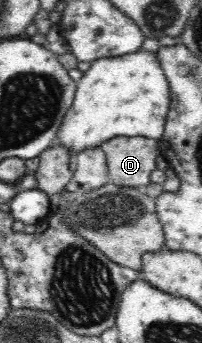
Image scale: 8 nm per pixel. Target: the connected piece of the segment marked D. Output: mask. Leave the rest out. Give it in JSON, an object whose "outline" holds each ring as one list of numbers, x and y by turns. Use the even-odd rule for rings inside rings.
{"outline":[[116,137,99,146,104,151,110,182,121,187,144,189,151,182,151,172,156,169,156,158,161,154,159,141,146,137]]}

